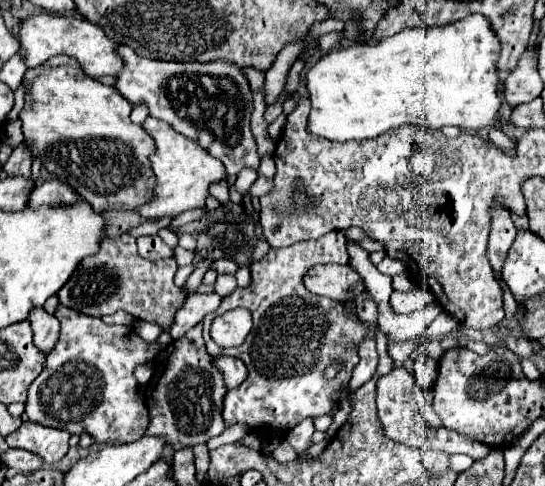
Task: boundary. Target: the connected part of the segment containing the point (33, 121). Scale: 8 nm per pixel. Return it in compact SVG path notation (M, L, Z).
M58 55L46 61L44 67L28 69L26 81L26 105L20 111L24 139L32 145L34 157L40 157L44 167L58 179L68 181L98 213L108 211L136 211L138 207L154 199L156 177L150 165L150 155L156 149L154 139L142 125L132 123L132 105L114 87L108 87L94 77L88 77L74 57Z

